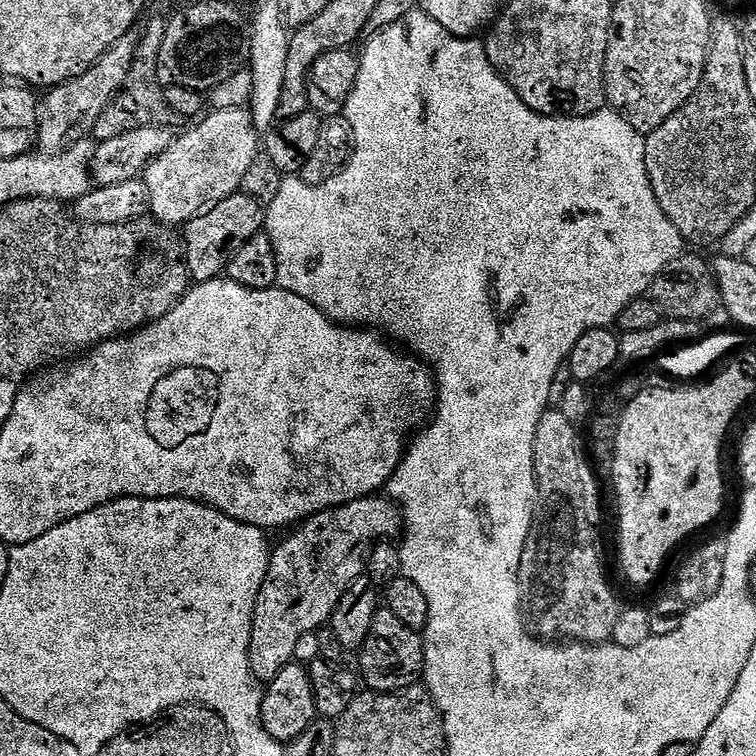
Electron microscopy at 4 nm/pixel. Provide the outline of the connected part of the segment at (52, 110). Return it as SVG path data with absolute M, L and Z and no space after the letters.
M132 34L118 38L118 42L114 42L114 46L106 49L89 68L76 76L71 76L69 80L63 80L60 84L55 85L45 95L49 96L45 100L43 97L39 101L36 131L39 147L43 151L59 152L77 135L75 132L79 128L84 128L87 124L92 123L95 125L99 121L100 114L106 105L124 87L126 78L130 74L133 54L136 52L136 41L137 37Z

